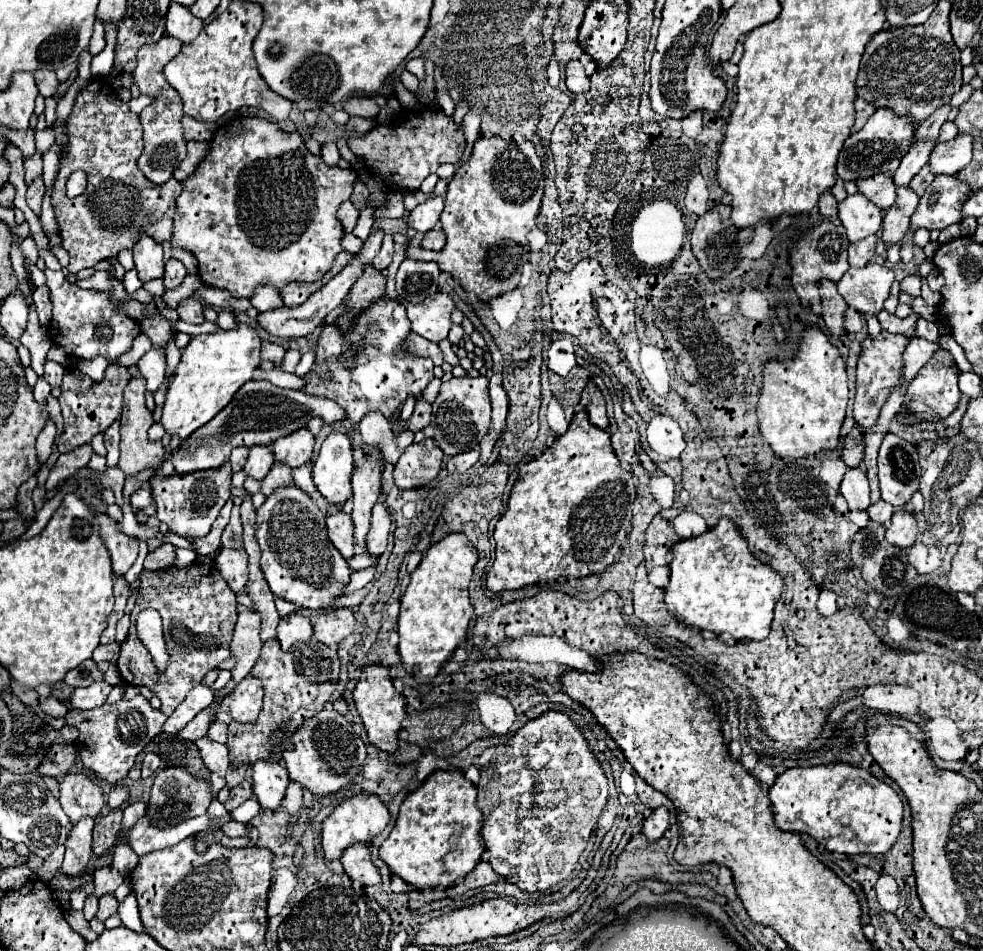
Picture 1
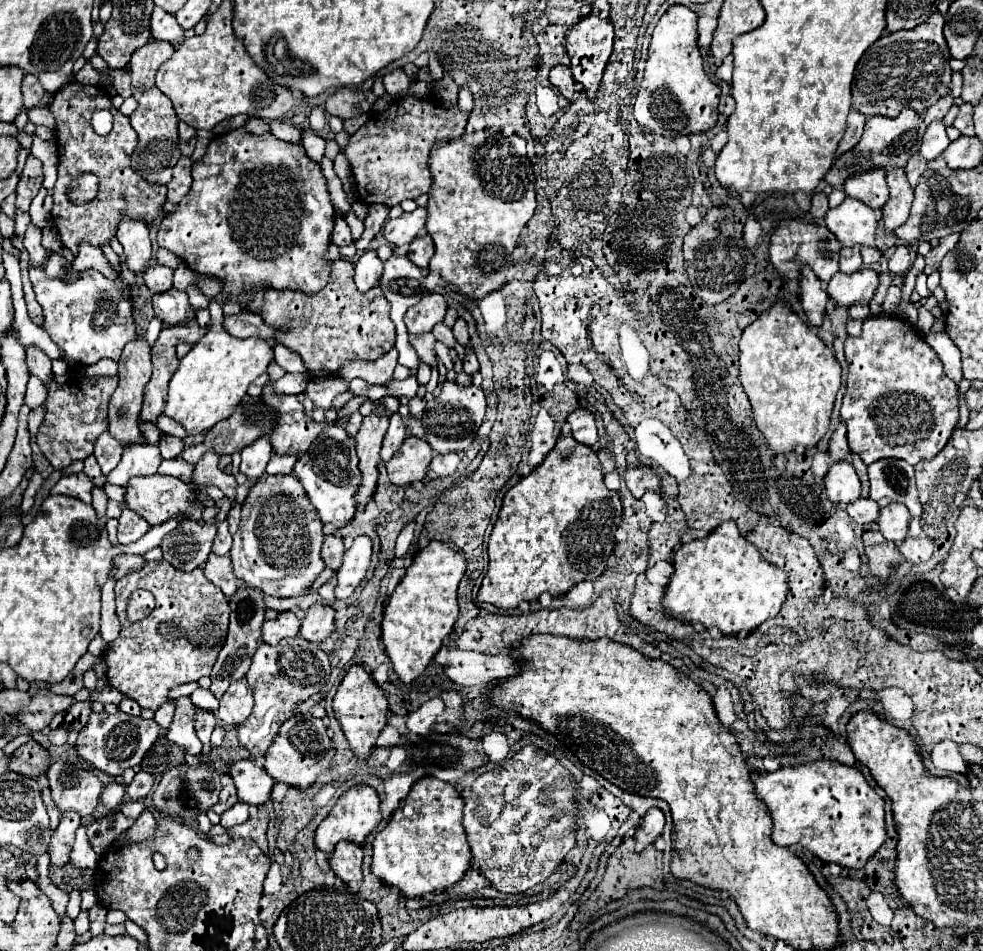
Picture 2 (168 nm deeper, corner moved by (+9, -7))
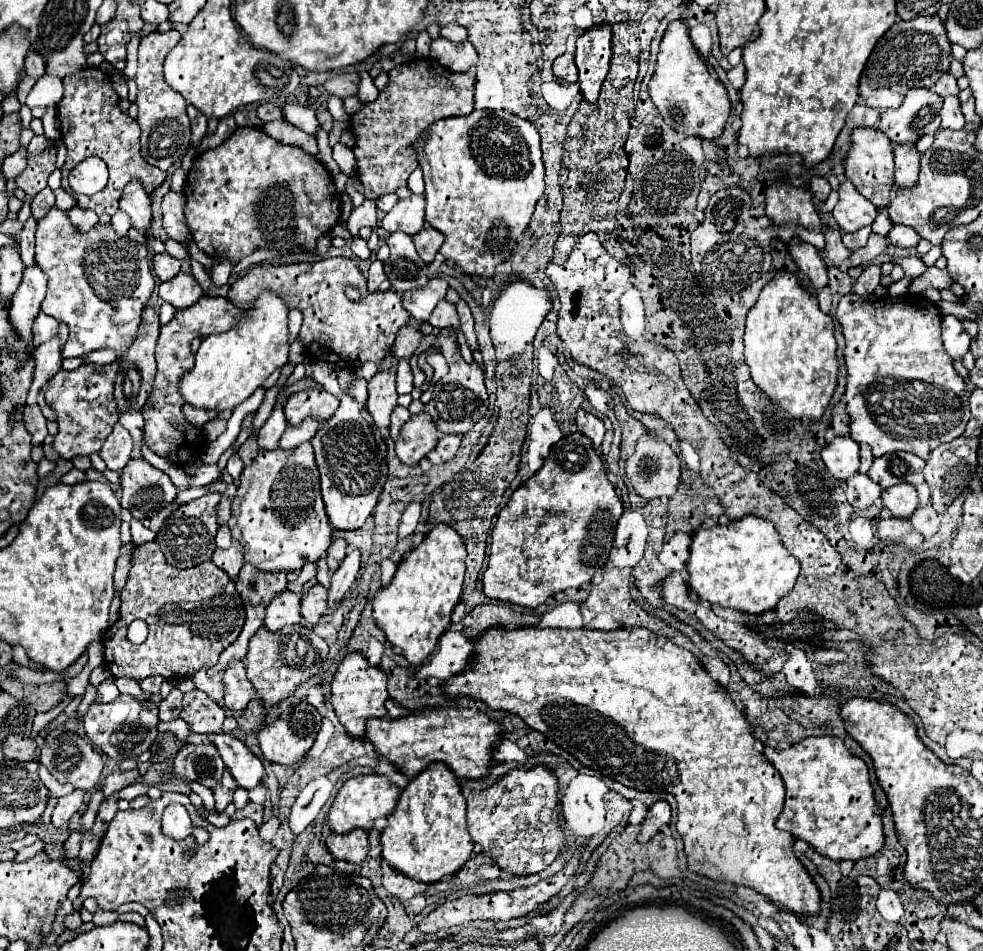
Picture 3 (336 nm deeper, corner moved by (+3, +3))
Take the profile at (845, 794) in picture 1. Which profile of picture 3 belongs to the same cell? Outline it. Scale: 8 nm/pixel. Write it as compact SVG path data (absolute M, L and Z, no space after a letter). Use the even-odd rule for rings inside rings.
M804 738L788 750L766 746L764 756L780 772L786 788L786 802L776 828L808 842L818 854L836 862L856 862L882 848L882 816L870 784L868 766L862 758L852 756L840 738Z

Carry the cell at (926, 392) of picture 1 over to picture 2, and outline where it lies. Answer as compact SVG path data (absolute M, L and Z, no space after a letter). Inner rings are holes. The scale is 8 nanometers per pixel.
M880 314L880 316L872 316L864 322L860 336L848 336L846 342L844 342L844 348L846 348L846 360L850 364L850 370L848 370L846 394L844 394L844 400L842 400L840 416L842 416L842 420L846 422L846 428L848 428L850 452L856 452L864 460L864 464L872 464L880 458L898 458L898 460L906 460L908 464L916 466L920 460L934 458L934 454L938 454L946 446L946 442L950 440L950 436L952 436L952 432L958 424L958 386L950 378L944 376L944 370L942 370L942 364L938 362L936 352L924 342L920 330L914 328L908 320L904 320L898 314Z

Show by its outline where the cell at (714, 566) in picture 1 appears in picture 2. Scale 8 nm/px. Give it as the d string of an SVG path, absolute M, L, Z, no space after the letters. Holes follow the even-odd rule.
M724 522L720 524L716 530L710 532L708 538L704 540L692 540L688 544L682 544L676 554L674 554L674 576L670 580L670 584L666 586L666 596L662 600L664 610L678 618L680 622L698 622L704 628L716 626L720 628L722 634L744 634L744 632L752 632L756 630L764 620L774 618L786 598L788 592L788 578L786 572L774 564L770 564L760 550L748 542L736 528L736 522Z

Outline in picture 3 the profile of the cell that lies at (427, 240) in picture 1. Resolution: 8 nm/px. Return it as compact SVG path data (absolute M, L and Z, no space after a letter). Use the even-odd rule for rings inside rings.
M424 226L418 234L414 234L416 250L418 250L420 258L422 258L426 264L430 264L430 262L434 260L434 256L436 256L436 252L440 250L442 242L444 242L444 236L442 236L438 230L434 230L432 226Z

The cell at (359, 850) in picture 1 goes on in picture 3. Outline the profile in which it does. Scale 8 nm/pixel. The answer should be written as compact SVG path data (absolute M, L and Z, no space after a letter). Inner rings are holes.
M356 828L348 834L330 834L326 846L336 860L360 864L368 856L368 832Z

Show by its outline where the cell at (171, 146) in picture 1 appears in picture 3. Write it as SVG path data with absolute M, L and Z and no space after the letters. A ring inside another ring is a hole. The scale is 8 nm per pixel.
M152 32L140 42L138 50L138 74L136 74L136 84L138 84L138 124L142 130L142 156L148 164L168 170L172 168L178 160L182 160L184 152L190 146L190 120L186 116L186 100L182 94L174 92L164 76L162 76L162 62L166 54L180 42L180 32Z

